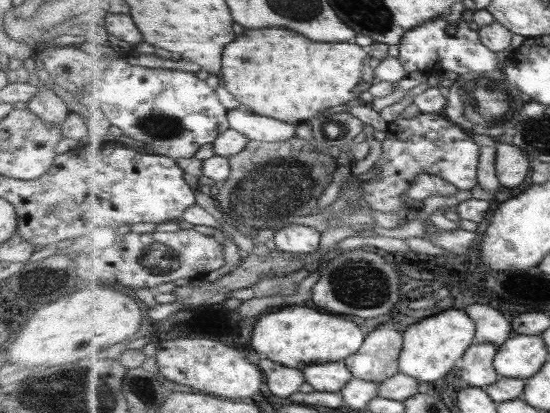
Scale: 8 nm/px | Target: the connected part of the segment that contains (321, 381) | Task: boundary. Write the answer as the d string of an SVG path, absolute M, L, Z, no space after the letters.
M345 363L313 365L313 367L307 367L303 373L307 377L307 383L311 383L317 391L323 391L323 393L325 391L337 393L353 379L353 373Z

